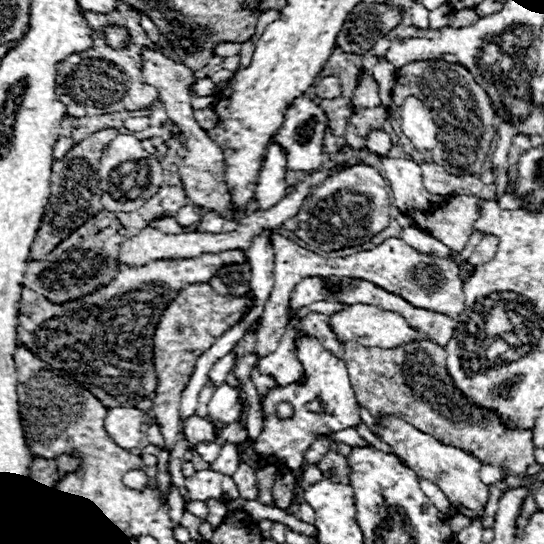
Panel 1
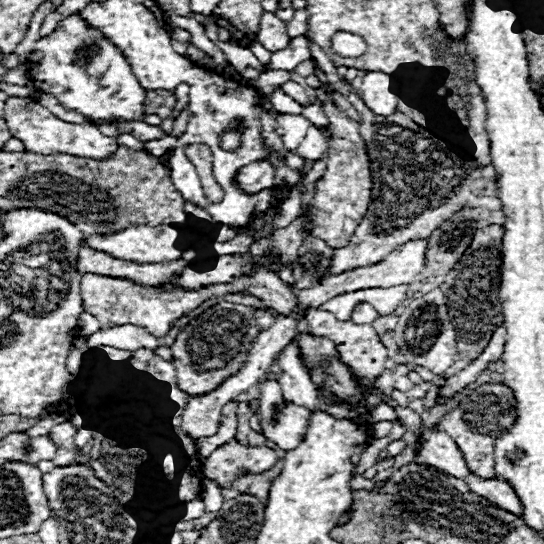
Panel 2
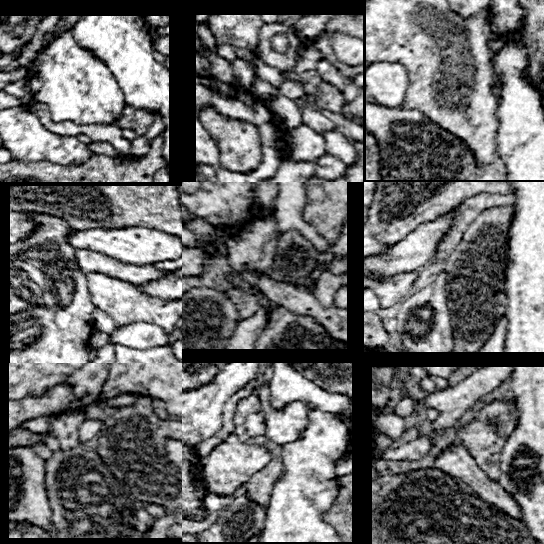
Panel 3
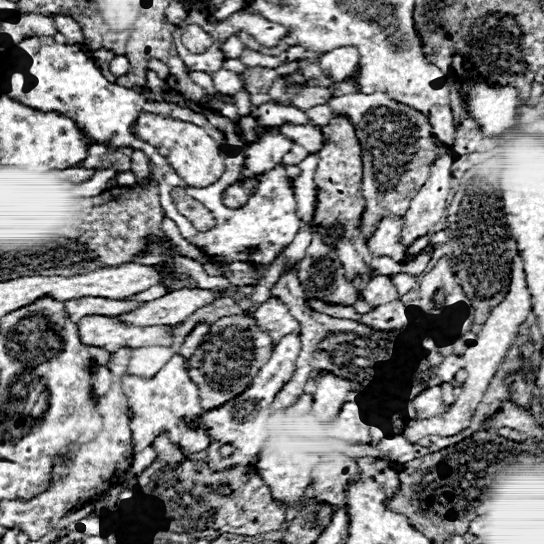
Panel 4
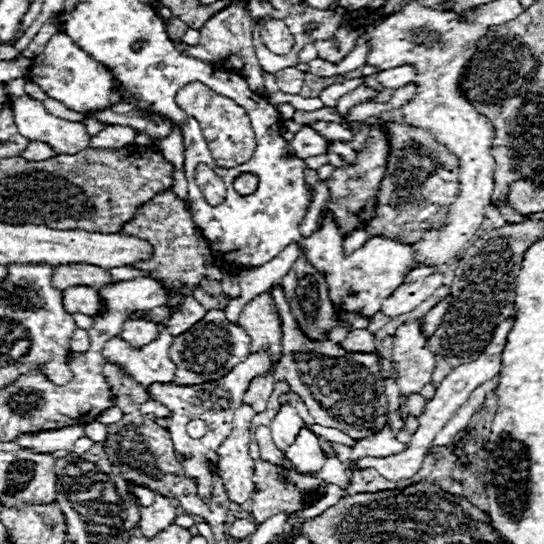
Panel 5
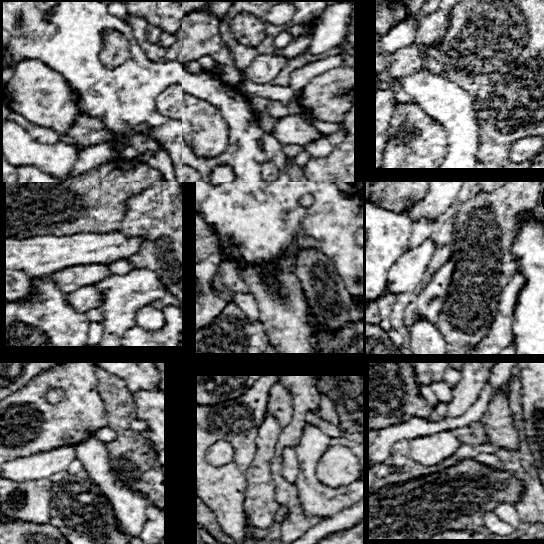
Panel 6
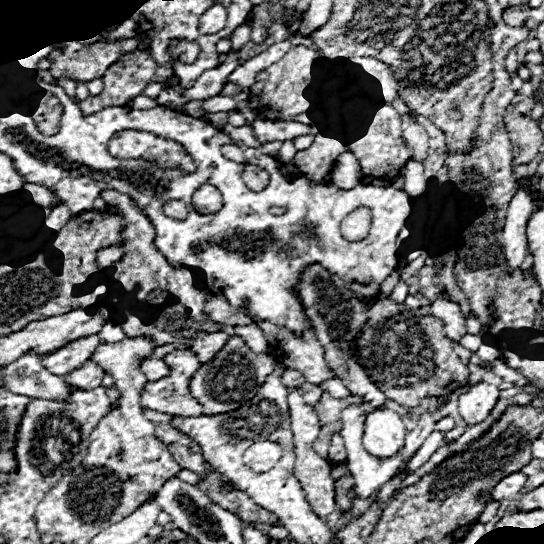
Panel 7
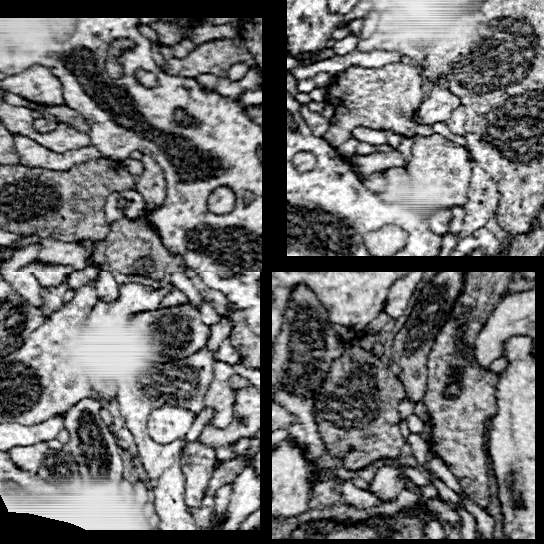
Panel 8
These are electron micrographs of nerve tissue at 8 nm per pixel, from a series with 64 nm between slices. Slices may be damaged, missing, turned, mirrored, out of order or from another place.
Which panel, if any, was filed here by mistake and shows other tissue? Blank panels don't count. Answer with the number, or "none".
none

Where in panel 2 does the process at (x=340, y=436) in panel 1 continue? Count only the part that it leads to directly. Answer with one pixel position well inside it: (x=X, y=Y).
(x=145, y=132)

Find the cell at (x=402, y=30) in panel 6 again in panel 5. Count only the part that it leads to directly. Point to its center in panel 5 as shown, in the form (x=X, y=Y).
(x=392, y=79)

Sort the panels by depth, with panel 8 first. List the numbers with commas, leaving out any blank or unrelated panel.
8, 7, 6, 5, 4, 3, 2, 1

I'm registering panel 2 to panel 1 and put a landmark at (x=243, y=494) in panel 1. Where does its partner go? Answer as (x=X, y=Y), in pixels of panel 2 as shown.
(x=246, y=54)

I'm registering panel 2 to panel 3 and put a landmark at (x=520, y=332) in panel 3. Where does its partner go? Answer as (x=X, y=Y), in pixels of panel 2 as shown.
(x=518, y=339)

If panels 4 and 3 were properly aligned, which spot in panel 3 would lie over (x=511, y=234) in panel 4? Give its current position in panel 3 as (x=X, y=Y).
(x=509, y=292)

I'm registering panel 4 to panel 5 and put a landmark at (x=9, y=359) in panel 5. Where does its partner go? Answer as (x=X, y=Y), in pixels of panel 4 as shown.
(x=35, y=421)

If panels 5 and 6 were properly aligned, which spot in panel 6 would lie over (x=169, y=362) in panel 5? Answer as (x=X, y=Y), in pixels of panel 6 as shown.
(x=159, y=372)

